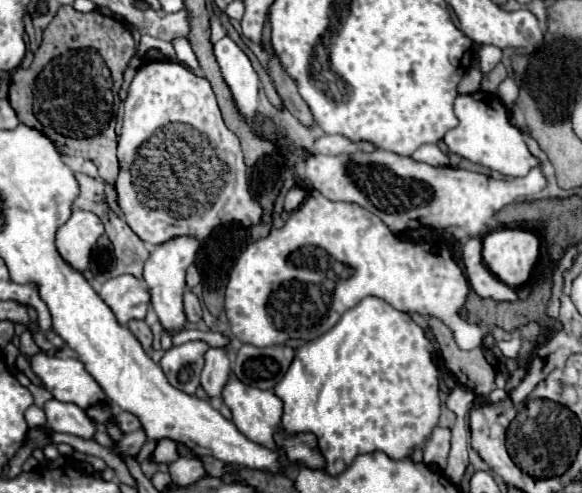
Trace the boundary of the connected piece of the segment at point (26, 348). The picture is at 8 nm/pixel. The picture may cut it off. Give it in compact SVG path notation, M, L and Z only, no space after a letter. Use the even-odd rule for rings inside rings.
M25 331L25 333L21 335L19 351L21 351L25 357L33 357L33 355L37 355L37 351L41 351L41 349L35 345L35 341L31 339L31 333L29 333L29 331Z

